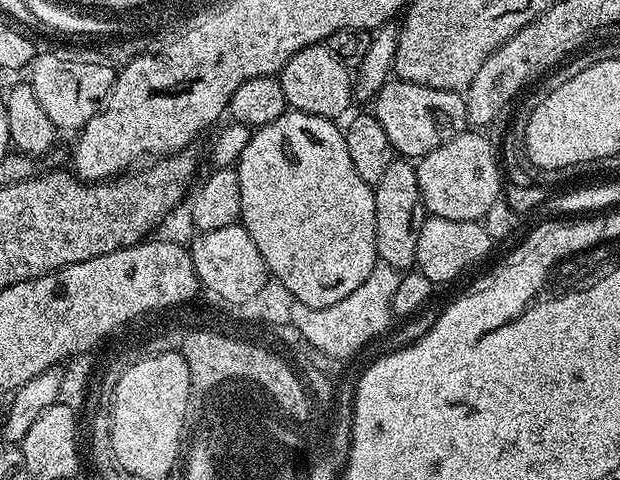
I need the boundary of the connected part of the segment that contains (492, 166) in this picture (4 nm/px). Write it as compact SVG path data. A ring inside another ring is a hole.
M465 130L419 157L415 165L418 190L422 194L425 209L431 215L450 218L454 222L483 221L486 210L501 199L502 168L498 163L498 152L492 149L493 141L484 135L480 130Z

